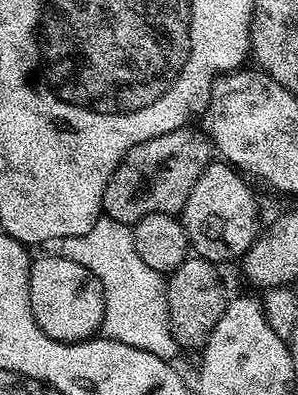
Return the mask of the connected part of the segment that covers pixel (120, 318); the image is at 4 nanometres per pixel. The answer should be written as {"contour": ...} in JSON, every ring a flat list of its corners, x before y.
{"contour":[[99,217,96,225,92,225,92,229,88,231,90,243,78,243,78,236,74,237,74,243,63,239,60,251,67,259,84,265,84,269,93,273,104,289,101,334,124,345,144,349,161,359,174,361,178,351,180,352,180,344,174,338,174,330,170,327,167,280,163,272,150,268,140,257,140,253,136,253,134,232,127,224]]}

